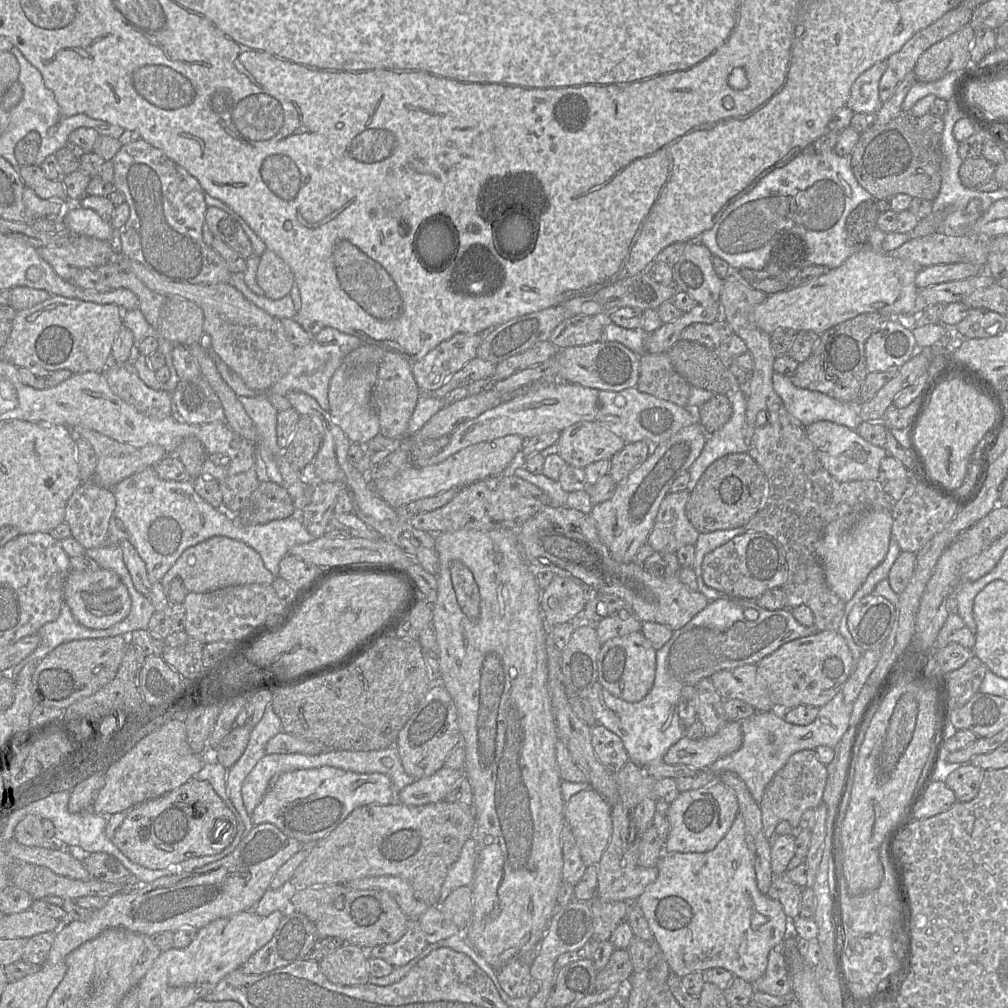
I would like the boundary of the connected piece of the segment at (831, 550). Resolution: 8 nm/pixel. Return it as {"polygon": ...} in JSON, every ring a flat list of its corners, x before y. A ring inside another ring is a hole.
{"polygon":[[869,511,846,533,824,533,817,546,817,558,830,590,845,603,859,590,870,572,886,557,892,536,892,513]]}

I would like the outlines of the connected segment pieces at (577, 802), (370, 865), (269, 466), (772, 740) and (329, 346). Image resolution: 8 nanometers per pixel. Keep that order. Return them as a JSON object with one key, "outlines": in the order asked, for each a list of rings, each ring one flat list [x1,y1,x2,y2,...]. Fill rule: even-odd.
{"outlines":[[[589,788,577,792,567,801,564,816,584,864,587,867,598,865,612,832,608,803]],[[441,801,423,806,407,806,400,802,388,805,369,804,355,809,329,835,319,840,316,847,296,869,292,879,297,887,347,884,370,876,396,876,406,880,417,899,429,906,441,906,440,892,450,867,457,861,462,847,475,832,472,806]],[[266,394,253,397,238,396,238,399,257,430,255,469,258,480,270,480,283,485,282,475,277,466,277,457,283,451,277,443,278,410]],[[838,692,828,703,819,708,815,720,808,725,795,725,786,722,780,710,756,712,741,720,743,742,741,747,709,766,716,776,730,771,737,774,745,783,754,800,759,804,766,786,775,774,786,764,789,757,802,750,815,750,818,746,834,748,847,731,853,704,845,703,842,692]],[[323,327,305,346,295,347,294,363,288,373,269,389,270,393,286,396,290,391,303,392,314,398,320,407,329,411,328,390,331,378,344,357,363,342,332,327]]]}

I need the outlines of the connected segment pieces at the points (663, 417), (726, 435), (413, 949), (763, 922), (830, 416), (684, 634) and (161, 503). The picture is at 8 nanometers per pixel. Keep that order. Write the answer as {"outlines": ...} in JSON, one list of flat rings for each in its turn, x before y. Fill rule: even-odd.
{"outlines":[[[564,381,546,382,539,384,531,391,504,402,492,409,485,411,478,417,467,420,459,424,449,435,449,443,438,454,429,458,412,459,411,465,424,467,439,464,456,452,480,442,491,441,507,435,519,435,525,440,542,433,559,431,580,421,599,422,608,426,626,443,644,441,650,446,658,445,668,440,682,428,698,422,698,409,688,409,680,407,669,401,658,399,650,394,643,393,637,387,630,387,622,391,600,390,596,388,584,387]],[[739,388,725,394,731,402,730,419,716,432,708,435,699,455,688,469,690,479,687,492,690,493,698,483,704,471,717,459,731,453,746,453,750,446,750,430,746,422,747,399]],[[409,918,407,931,399,941,375,946,367,952,368,956,384,959,394,968,398,968,418,956,427,945,419,919]],[[741,814,736,815,731,827,713,850,704,853,663,853,656,868,656,881,645,889,636,903,641,907,654,942,663,952,671,972,682,978,693,972,719,967,750,983,762,977,767,969,770,950,780,948,791,933,790,919,779,901,758,889]],[[777,372,772,375,772,385,788,413,804,427,818,421,830,421,857,430,862,423,858,404,863,402,843,402,817,391,798,388,788,377]],[[722,597,709,601,708,605,697,613,682,628,674,630,670,640,656,650,656,670,653,686,649,693,639,702,630,703,609,693,598,681,593,685,587,699,598,724,615,733,623,742,629,760,641,767,663,761,668,749,685,734,685,728,678,715,678,702,684,686,695,686,701,679,710,678,714,673,743,666,757,664,783,644,818,632,815,626,804,626,792,615,788,608,766,610,759,607,756,600,733,599],[753,608,758,612,755,620,747,620,744,609]],[[153,466,146,467,120,481,112,488,116,506,108,527,108,539,102,546,86,549,86,554,96,561,101,568,115,572,127,587,131,598,130,612,123,620,106,629,91,629,80,624,73,617,70,607,63,603,58,618,44,624,37,632,39,646,8,673,14,680,16,674,29,662,40,662,47,654,62,643,87,638,111,636,129,636,137,629,147,630,149,620,155,608,152,603,134,586,131,575,124,563,119,541,128,540,137,550,146,565,151,582,160,581,176,560,187,548,212,536,227,536,240,540,261,556,265,567,276,578,279,574,280,561,289,550,298,544,312,541,314,538,299,519,299,511,294,506,294,513,286,518,263,524,247,523,223,508,214,508,193,488,192,481,174,481,162,479]]]}

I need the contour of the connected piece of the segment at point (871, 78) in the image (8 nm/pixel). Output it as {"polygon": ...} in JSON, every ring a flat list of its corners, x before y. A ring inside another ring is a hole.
{"polygon":[[880,61,863,72,853,83,846,106,854,113,874,115,881,107,879,83,887,69,887,61]]}

